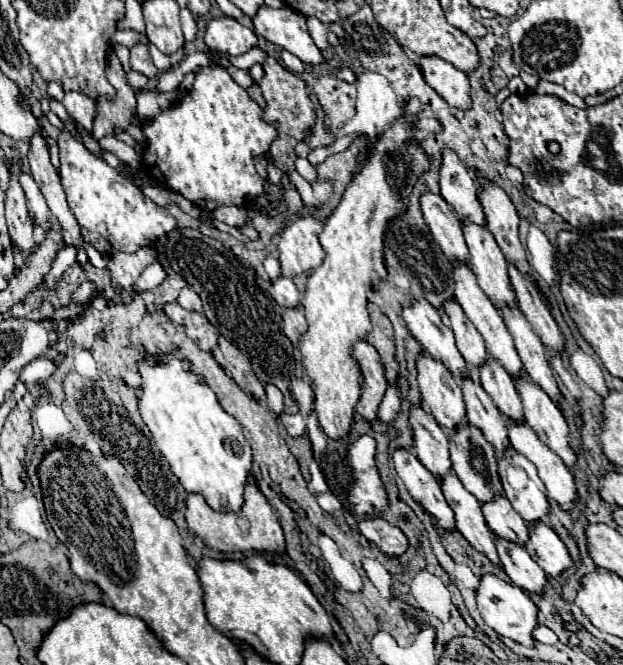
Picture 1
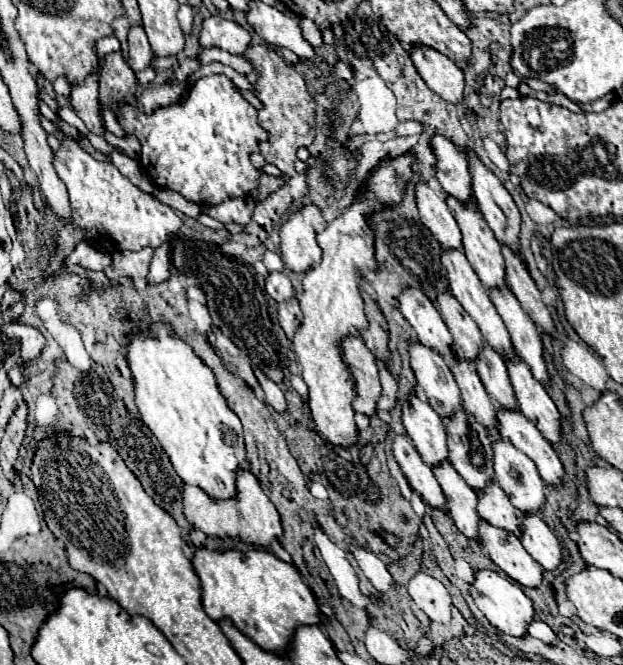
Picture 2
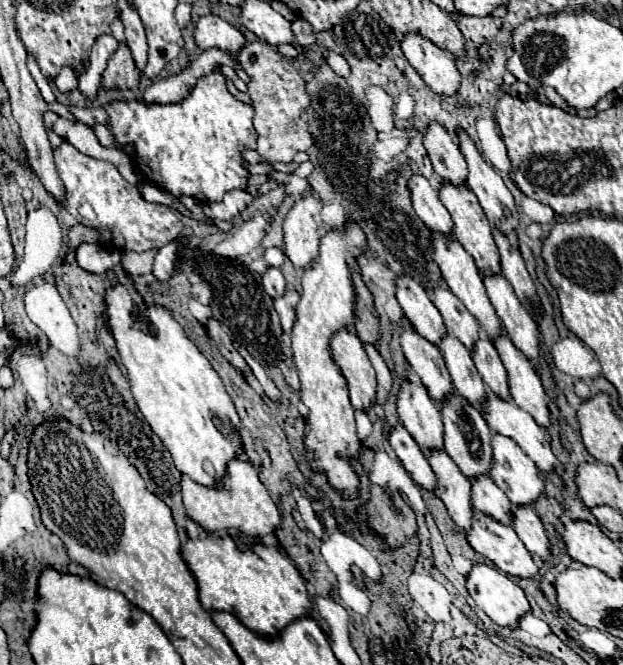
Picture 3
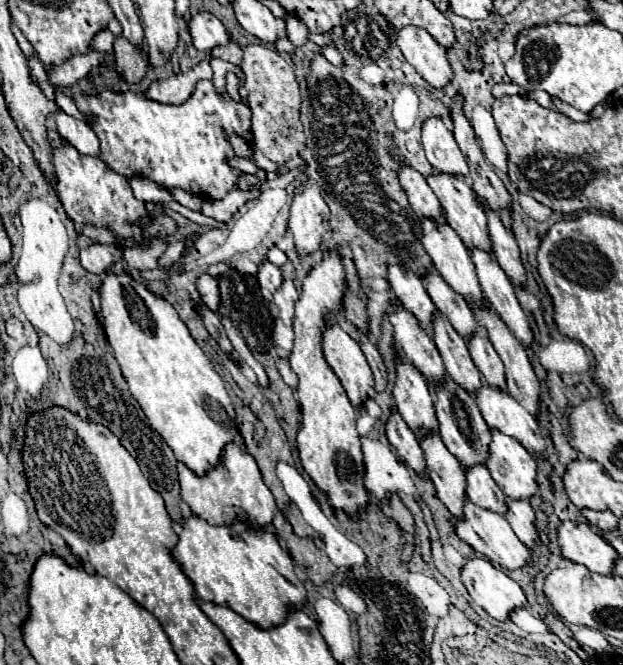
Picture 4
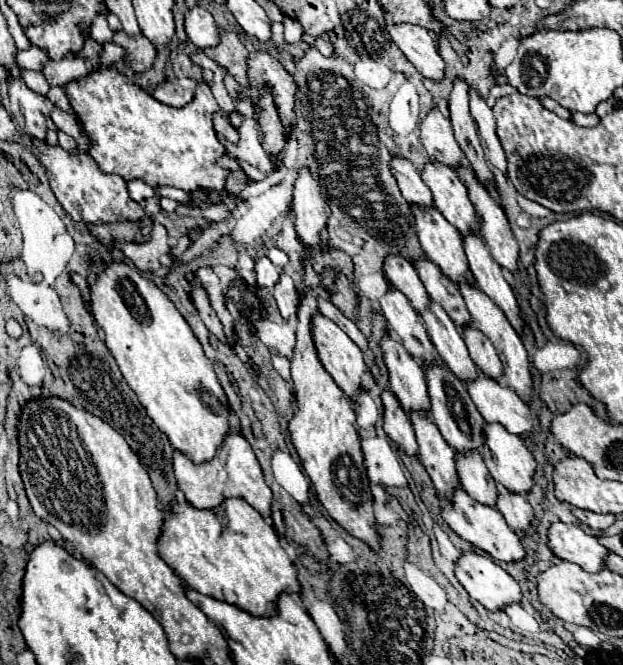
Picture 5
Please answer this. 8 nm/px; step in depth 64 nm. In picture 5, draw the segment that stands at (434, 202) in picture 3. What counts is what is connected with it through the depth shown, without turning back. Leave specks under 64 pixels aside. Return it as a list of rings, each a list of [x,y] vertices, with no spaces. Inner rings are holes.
[[[394,156],[390,160],[390,168],[392,174],[400,186],[402,196],[412,202],[412,204],[420,204],[420,206],[432,206],[432,192],[428,190],[428,186],[422,182],[420,172],[416,170],[416,166],[402,158],[402,156]]]

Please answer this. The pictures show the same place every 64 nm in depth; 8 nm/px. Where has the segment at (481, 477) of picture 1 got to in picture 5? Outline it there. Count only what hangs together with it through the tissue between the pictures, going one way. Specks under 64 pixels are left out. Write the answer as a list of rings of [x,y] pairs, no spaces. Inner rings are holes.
[[[440,358],[424,364],[422,368],[424,368],[424,374],[426,374],[426,384],[428,384],[430,414],[436,422],[436,426],[440,428],[444,440],[456,452],[466,452],[466,450],[472,450],[472,448],[480,448],[480,444],[484,442],[484,438],[482,438],[484,418],[480,416],[480,412],[472,404],[472,400],[466,392],[466,384],[460,378],[456,378],[454,372]]]

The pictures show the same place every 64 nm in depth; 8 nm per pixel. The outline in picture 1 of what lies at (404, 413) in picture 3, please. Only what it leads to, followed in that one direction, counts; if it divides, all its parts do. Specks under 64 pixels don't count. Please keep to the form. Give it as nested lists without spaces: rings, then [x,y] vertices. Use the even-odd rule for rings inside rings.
[[[412,406],[408,414],[408,424],[414,436],[414,454],[418,460],[440,480],[444,472],[452,468],[448,456],[448,438],[436,418],[422,406]]]

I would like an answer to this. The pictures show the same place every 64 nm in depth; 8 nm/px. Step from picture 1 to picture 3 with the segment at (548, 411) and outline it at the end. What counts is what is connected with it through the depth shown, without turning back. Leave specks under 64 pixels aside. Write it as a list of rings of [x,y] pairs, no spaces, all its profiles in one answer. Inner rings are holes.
[[[496,336],[492,342],[508,372],[512,400],[520,408],[524,408],[542,428],[546,428],[550,424],[548,398],[530,360],[514,346],[514,342],[508,336]]]

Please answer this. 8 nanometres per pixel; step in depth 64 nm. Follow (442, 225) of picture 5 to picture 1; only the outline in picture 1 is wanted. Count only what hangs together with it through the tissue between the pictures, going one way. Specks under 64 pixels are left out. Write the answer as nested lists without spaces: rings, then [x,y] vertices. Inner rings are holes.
[[[454,260],[452,262],[454,268],[454,286],[456,286],[456,294],[454,300],[462,306],[462,310],[466,312],[466,316],[470,318],[470,322],[478,328],[478,332],[484,336],[486,342],[486,350],[490,356],[496,356],[496,360],[500,360],[500,364],[504,364],[504,368],[508,370],[510,376],[516,376],[516,372],[522,372],[522,362],[518,358],[518,352],[514,348],[514,340],[510,340],[510,332],[498,312],[498,308],[490,302],[490,298],[482,292],[482,288],[478,286],[478,280],[474,276],[474,272],[462,262],[462,260]]]

